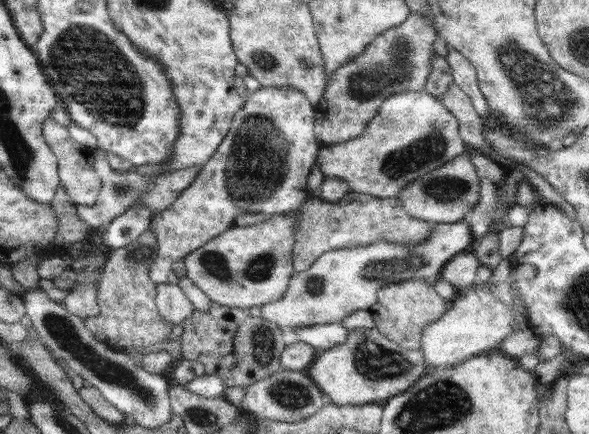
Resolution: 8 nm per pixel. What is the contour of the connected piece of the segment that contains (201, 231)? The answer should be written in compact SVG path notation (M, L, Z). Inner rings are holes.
M261 85L249 94L244 107L234 115L222 143L203 165L196 180L181 191L180 196L168 208L153 214L150 228L156 232L158 253L148 270L150 279L156 284L178 284L180 277L176 276L170 265L235 225L234 219L239 214L258 212L271 217L299 209L310 197L307 178L322 146L314 135L315 123L315 107L298 89L290 85Z

